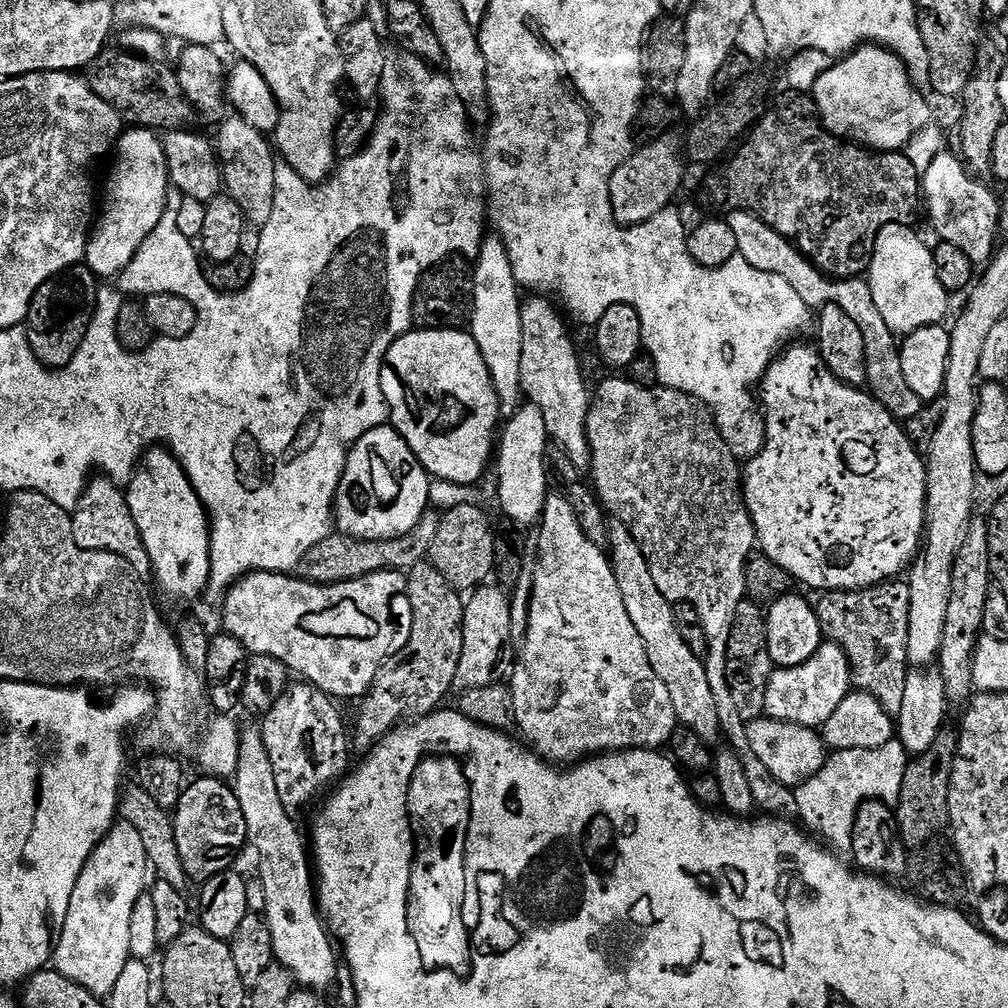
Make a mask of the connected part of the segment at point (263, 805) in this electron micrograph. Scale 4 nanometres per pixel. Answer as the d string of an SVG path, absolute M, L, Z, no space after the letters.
M245 727L241 731L234 791L238 806L242 806L242 818L246 818L247 843L250 848L252 844L253 850L260 855L260 884L264 887L262 915L268 922L275 963L284 967L301 989L324 994L328 987L331 989L337 983L338 952L318 911L305 833L303 836L296 829L292 821L295 819L285 811L278 798L270 756L266 754L264 745L264 733L259 727Z

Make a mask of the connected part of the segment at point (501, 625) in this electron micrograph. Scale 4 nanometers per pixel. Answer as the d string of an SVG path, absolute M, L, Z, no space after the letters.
M481 586L467 597L462 622L462 654L458 658L455 687L460 692L478 690L497 683L496 667L504 656L504 647L512 635L512 602L509 593L500 588Z

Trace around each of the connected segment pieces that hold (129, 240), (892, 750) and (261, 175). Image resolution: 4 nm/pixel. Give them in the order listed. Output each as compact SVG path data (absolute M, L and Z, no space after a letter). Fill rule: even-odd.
M129 127L116 141L115 156L104 184L104 209L101 212L99 209L84 251L83 263L97 278L116 278L128 269L142 242L146 242L154 226L158 226L170 187L164 141L153 129Z
M893 738L886 746L878 750L842 750L833 751L824 761L824 765L813 777L795 789L796 807L800 812L803 827L813 837L819 838L833 853L844 854L851 846L851 821L858 814L859 806L868 800L878 800L883 804L894 806L902 790L902 778L908 768L909 755L901 746L899 739Z
M229 115L219 125L219 128L220 133L217 134L216 140L214 139L214 147L222 165L223 187L226 189L227 195L232 196L234 202L238 202L245 221L251 227L253 224L253 229L259 230L264 227L266 222L270 222L270 210L274 210L274 170L278 163L277 153L270 143L269 137L263 132L254 130L254 126L250 126L240 116Z

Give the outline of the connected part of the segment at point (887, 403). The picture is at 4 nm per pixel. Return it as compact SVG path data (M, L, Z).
M852 278L845 284L848 285L844 288L842 307L846 310L846 314L850 314L850 318L854 318L854 322L858 322L862 330L862 338L866 342L867 391L893 418L906 422L920 412L922 402L910 390L910 386L906 386L906 378L902 375L897 337L886 326L886 322L882 322L882 314L878 314L878 306L874 306L867 283L863 279Z

